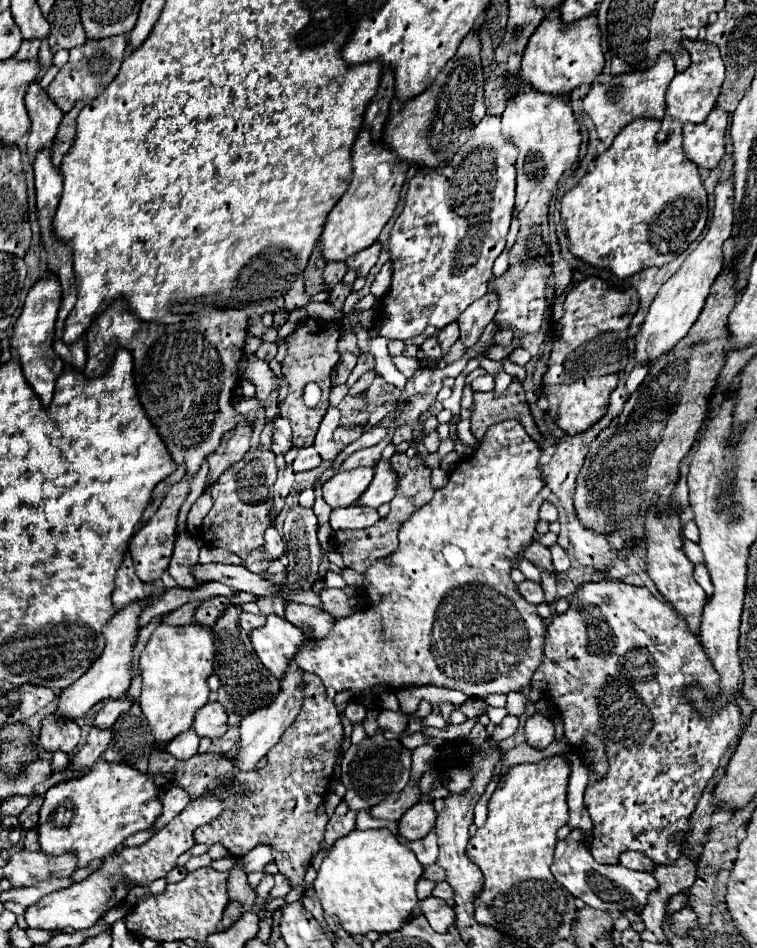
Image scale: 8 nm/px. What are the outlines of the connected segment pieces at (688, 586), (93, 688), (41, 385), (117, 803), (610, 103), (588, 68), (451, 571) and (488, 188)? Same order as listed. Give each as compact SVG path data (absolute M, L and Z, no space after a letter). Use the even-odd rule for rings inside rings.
M650 508L650 512L646 514L646 550L648 576L652 578L664 600L686 620L690 632L698 634L702 608L706 604L706 592L694 580L694 564L682 552L682 522L676 512L662 514Z
M134 602L126 610L112 616L112 620L104 628L104 640L106 648L98 656L98 660L88 668L84 676L80 676L72 686L62 690L58 696L58 708L56 716L60 720L78 720L82 718L94 704L108 700L108 698L122 698L130 686L130 660L132 660L132 646L136 640L136 628L138 628L138 608L142 608L146 602Z
M48 274L46 278L38 280L32 286L32 290L28 292L28 296L26 296L22 314L16 320L14 332L12 332L12 338L10 338L10 344L16 350L18 360L22 364L22 372L24 372L28 384L32 386L32 390L38 394L44 408L50 404L56 380L64 370L62 360L52 350L54 322L56 322L56 314L58 314L58 308L60 308L60 296L62 296L60 282L58 282L58 278L54 274Z
M98 760L86 776L62 780L60 784L52 786L46 792L44 804L40 808L40 818L34 830L38 832L40 850L46 852L46 856L60 856L72 852L78 858L76 868L80 870L86 868L92 860L102 860L108 854L112 854L134 832L150 828L160 816L160 812L162 812L162 804L158 800L158 788L148 774L142 774L136 768L126 768L124 764L110 764Z
M662 54L658 56L658 62L644 70L644 72L630 72L630 74L620 74L620 76L612 76L606 82L594 82L590 92L584 98L584 112L592 118L598 138L610 146L612 140L616 138L616 134L630 122L638 120L638 118L664 118L664 110L666 110L666 102L664 102L664 94L666 88L670 84L670 80L674 78L676 68L674 68L674 60L670 54Z
M554 10L542 20L534 36L528 40L522 58L520 78L538 92L552 96L568 96L574 88L582 84L592 84L594 78L602 72L602 68L604 68L604 56L600 48L600 32L596 16L586 16L578 20L578 24L562 28L558 24L558 10Z
M508 420L508 422L500 422L500 424L490 426L482 438L480 448L472 456L460 460L458 466L450 472L448 484L444 488L436 490L434 498L428 504L424 504L422 508L418 508L402 524L402 528L398 532L398 540L400 540L398 550L388 554L386 558L372 562L362 572L362 578L364 578L362 592L366 594L368 600L366 606L346 618L338 618L334 622L334 628L330 630L330 636L326 636L326 640L312 640L312 642L302 644L302 648L292 658L298 664L298 668L304 672L314 672L322 680L324 686L332 686L338 692L340 690L352 692L354 700L358 704L362 704L364 708L370 708L378 700L382 690L386 690L386 688L398 690L404 684L412 684L412 686L434 684L434 686L444 686L444 688L456 688L456 690L462 690L470 698L486 698L488 694L508 694L508 692L524 690L544 660L546 624L538 616L536 606L526 602L522 598L522 594L518 592L516 582L510 578L510 570L516 566L516 562L524 554L526 544L530 544L530 540L534 538L534 526L538 522L538 508L542 504L542 498L538 496L538 492L544 486L542 476L540 476L538 456L540 456L540 446L526 434L522 424L518 424L516 420Z
M484 116L448 166L434 170L422 168L416 172L408 184L404 208L386 242L392 264L392 290L380 298L380 306L376 308L378 316L374 328L378 328L378 336L384 336L386 340L408 340L420 336L428 324L442 328L458 320L474 300L488 292L486 284L492 276L492 264L506 246L506 234L512 220L516 154L518 150L514 144L504 140L500 132L500 116Z

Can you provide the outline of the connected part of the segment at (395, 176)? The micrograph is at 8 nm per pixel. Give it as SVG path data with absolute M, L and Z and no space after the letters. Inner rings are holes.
M362 130L352 146L352 182L336 206L330 210L322 236L322 256L326 262L342 262L348 256L374 244L384 224L390 220L406 178L408 164L398 160L384 144L374 144L368 130Z

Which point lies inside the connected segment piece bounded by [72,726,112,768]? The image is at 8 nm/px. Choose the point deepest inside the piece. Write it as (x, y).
(98, 738)

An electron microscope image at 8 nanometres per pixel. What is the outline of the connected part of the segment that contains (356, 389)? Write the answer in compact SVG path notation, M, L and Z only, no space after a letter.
M368 370L368 372L362 374L360 380L358 380L350 390L348 390L348 394L350 394L350 396L358 396L358 394L364 392L366 388L370 388L370 384L374 382L374 378L376 378L376 372L374 372L374 370Z

